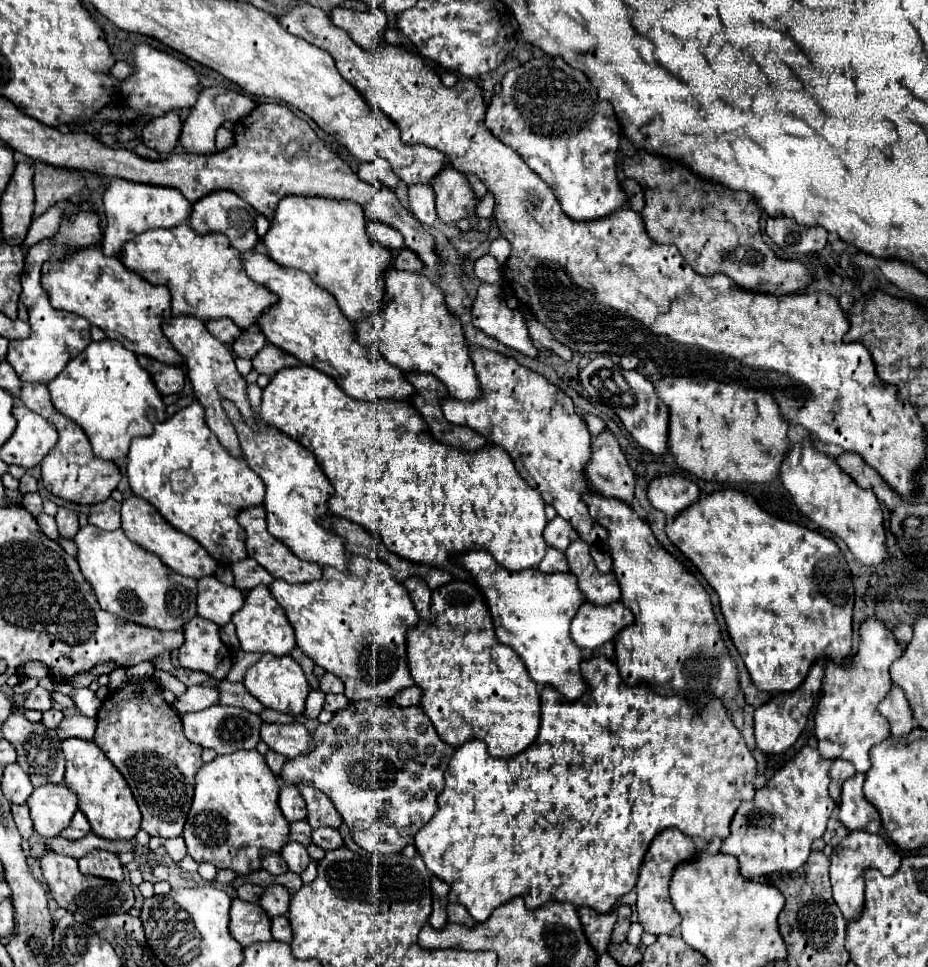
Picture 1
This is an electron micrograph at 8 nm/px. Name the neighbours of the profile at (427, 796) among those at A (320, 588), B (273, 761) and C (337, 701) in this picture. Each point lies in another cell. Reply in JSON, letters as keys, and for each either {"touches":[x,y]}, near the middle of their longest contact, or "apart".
{"A":{"touches":[370,698]},"B":{"touches":[282,769]},"C":{"touches":[342,708]}}

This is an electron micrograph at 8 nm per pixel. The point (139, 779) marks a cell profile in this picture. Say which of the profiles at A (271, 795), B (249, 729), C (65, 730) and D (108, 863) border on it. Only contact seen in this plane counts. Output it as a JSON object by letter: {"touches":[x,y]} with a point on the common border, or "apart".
{"A":{"touches":[191,799]},"B":{"touches":[186,736]},"C":{"touches":[95,729]},"D":"apart"}

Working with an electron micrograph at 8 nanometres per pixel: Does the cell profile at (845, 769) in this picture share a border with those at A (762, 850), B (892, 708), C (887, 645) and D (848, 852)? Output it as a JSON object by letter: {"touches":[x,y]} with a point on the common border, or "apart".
{"A":{"touches":[829,783]},"B":"apart","C":{"touches":[848,761]},"D":"apart"}

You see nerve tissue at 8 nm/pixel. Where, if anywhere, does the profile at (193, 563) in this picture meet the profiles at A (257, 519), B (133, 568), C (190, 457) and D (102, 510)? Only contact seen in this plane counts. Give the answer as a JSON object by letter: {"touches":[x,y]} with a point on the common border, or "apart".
{"A":"apart","B":{"touches":[156,555]},"C":{"touches":[177,528]},"D":{"touches":[120,515]}}

